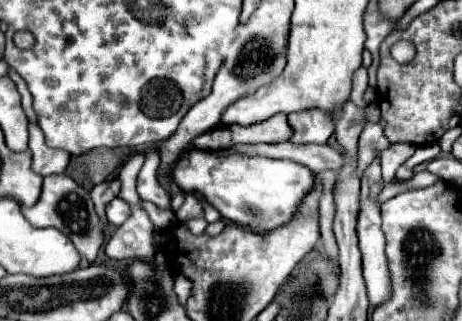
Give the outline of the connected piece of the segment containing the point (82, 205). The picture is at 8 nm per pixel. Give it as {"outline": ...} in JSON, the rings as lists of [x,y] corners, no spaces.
{"outline":[[[47,175],[43,179],[43,193],[41,193],[39,203],[35,207],[23,207],[23,215],[35,227],[55,227],[63,231],[63,235],[67,235],[75,243],[77,251],[89,263],[95,261],[105,241],[105,229],[99,215],[93,209],[93,201],[89,193],[83,187],[79,187],[69,175]]]}

